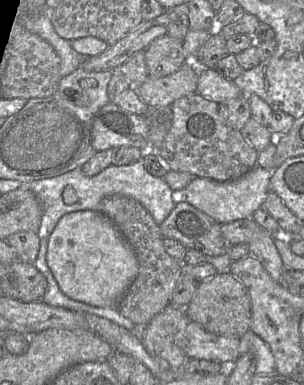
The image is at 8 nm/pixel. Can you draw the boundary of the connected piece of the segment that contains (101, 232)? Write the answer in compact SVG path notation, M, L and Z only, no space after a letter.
M97 210L64 215L48 237L46 259L66 296L96 307L117 307L139 271L132 246L115 224Z

